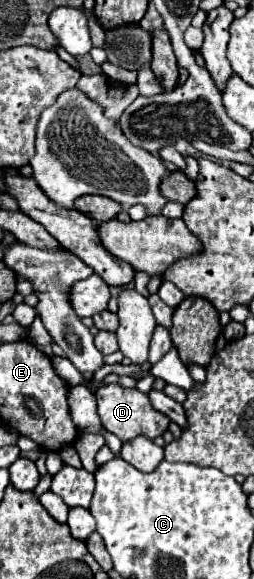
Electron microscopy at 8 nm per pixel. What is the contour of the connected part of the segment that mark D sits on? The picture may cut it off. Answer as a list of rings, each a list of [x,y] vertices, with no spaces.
[[[109,383],[109,385],[101,385],[95,391],[95,397],[97,397],[97,411],[103,427],[115,433],[121,441],[129,441],[137,435],[147,435],[149,439],[155,439],[169,425],[169,417],[153,409],[147,393],[141,393],[139,389],[127,389],[127,387],[121,387],[119,383]]]

